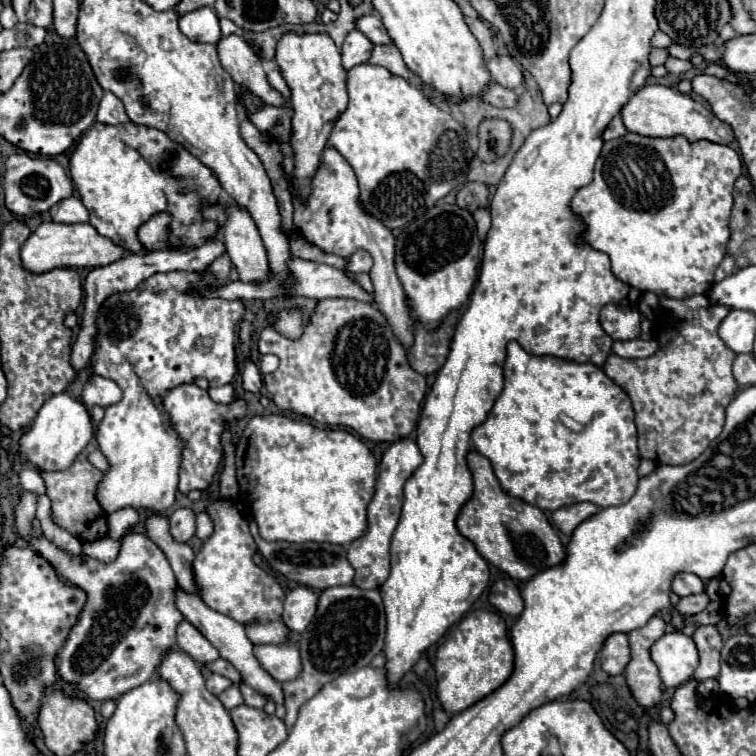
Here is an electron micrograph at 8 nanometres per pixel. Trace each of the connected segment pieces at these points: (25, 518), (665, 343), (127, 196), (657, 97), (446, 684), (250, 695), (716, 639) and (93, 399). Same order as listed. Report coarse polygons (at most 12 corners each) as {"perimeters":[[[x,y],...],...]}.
{"perimeters":[[[138,531],[110,563],[18,533],[86,603],[58,673],[90,701],[150,681],[184,617],[160,547]],[[662,299],[660,351],[610,355],[640,455],[694,461],[738,383],[730,307]],[[94,123],[70,175],[96,231],[144,253],[140,223],[170,241],[216,235],[216,175],[162,131]],[[638,89],[620,111],[644,137],[732,143],[728,123],[692,97]],[[470,611],[436,651],[450,715],[510,677],[514,651],[496,611]],[[240,685],[246,705],[264,707],[268,697],[260,695],[256,689]],[[698,625],[692,641],[700,663],[694,679],[716,679],[722,635],[716,625]],[[92,375],[82,389],[82,401],[108,407],[122,397],[112,379]]]}

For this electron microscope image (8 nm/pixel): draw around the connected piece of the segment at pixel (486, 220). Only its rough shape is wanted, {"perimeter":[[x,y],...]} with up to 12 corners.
{"perimeter":[[486,209],[474,213],[478,239],[484,241],[490,229],[490,213]]}

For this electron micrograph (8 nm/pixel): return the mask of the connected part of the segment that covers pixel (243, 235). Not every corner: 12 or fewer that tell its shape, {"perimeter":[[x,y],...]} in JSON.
{"perimeter":[[226,209],[224,245],[244,283],[268,281],[268,259],[246,209]]}

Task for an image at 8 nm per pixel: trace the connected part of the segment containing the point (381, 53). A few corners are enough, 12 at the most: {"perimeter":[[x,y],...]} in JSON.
{"perimeter":[[394,43],[374,45],[370,65],[414,81]]}

